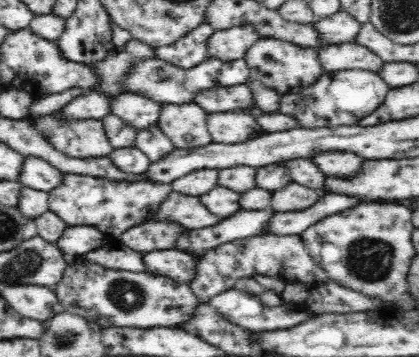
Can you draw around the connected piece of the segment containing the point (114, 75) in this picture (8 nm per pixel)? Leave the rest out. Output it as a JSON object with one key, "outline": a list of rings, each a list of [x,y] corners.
{"outline":[[[135,39],[115,47],[113,53],[105,56],[104,60],[91,63],[90,68],[94,70],[98,80],[93,88],[87,91],[95,91],[113,98],[123,93],[129,93],[124,86],[125,78],[137,68],[139,61],[154,59],[156,50],[149,47],[149,44]]]}

